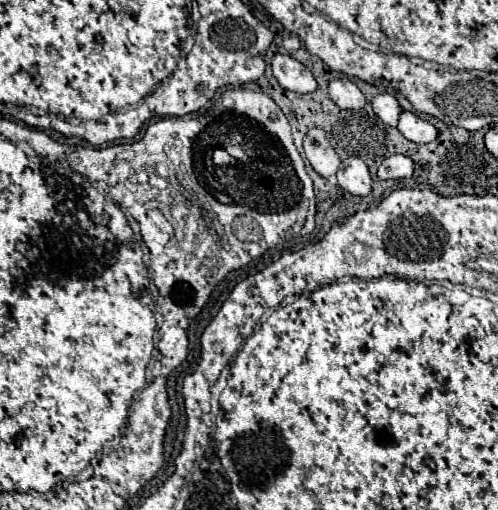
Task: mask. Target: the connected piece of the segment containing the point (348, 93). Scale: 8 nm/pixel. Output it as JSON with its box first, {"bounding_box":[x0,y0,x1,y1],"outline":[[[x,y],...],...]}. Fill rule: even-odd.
{"bounding_box":[330,78,364,110],"outline":[[[338,78],[330,82],[330,98],[338,108],[344,110],[360,110],[364,108],[364,94],[350,78]]]}

